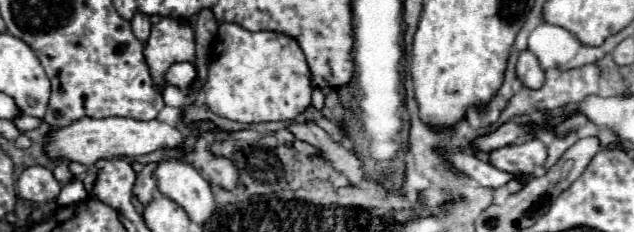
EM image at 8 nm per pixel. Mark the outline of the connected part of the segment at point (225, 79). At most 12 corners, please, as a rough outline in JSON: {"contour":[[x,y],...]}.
{"contour":[[220,24],[202,92],[246,124],[294,120],[310,70],[294,38]]}

